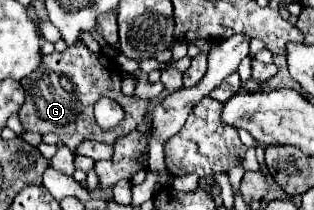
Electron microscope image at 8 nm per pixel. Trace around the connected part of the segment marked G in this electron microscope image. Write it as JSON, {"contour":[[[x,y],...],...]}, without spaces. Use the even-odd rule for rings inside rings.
{"contour":[[[81,40],[75,46],[69,46],[63,54],[53,52],[49,56],[43,56],[39,70],[21,80],[21,86],[25,90],[25,104],[19,110],[23,128],[39,134],[53,132],[71,152],[75,152],[83,140],[115,144],[117,138],[123,138],[141,122],[145,122],[149,108],[147,100],[137,100],[133,96],[127,98],[121,94],[119,74],[121,70],[113,58],[107,58],[103,52],[91,52]],[[99,98],[111,98],[125,110],[125,118],[113,130],[103,130],[95,122],[93,106]]]}

